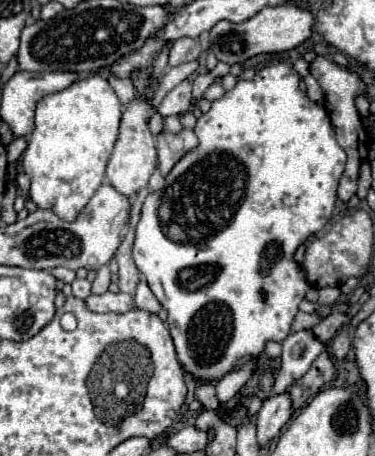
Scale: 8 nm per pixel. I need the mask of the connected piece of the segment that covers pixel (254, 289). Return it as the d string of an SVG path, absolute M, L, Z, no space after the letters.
M278 62L278 64L262 68L262 70L258 70L254 74L252 80L238 80L238 84L232 90L224 92L222 98L212 100L212 106L210 106L208 112L200 114L200 118L198 118L198 122L194 126L194 134L200 140L198 146L194 150L190 150L188 154L184 154L182 160L170 170L170 174L166 176L166 186L162 190L156 190L156 192L147 186L136 193L137 201L130 203L128 226L122 232L120 244L122 244L124 236L128 234L132 216L136 214L134 242L132 242L130 256L132 256L134 266L140 272L140 280L142 278L146 280L148 288L152 288L154 296L162 304L162 314L158 314L158 317L170 330L180 364L184 366L186 372L194 374L196 378L220 380L230 370L234 370L240 360L262 356L266 342L270 342L270 340L282 342L290 334L292 320L298 314L298 304L304 300L304 294L310 288L310 284L306 282L306 276L302 274L302 268L292 260L292 254L306 238L310 238L312 234L322 230L324 224L330 220L334 204L336 204L338 178L342 176L342 170L344 170L344 164L346 164L346 152L338 146L338 142L334 138L334 128L332 128L332 122L330 122L326 110L320 108L318 104L314 104L312 100L308 100L308 96L300 90L300 76L294 70L294 66L288 64L288 62Z

